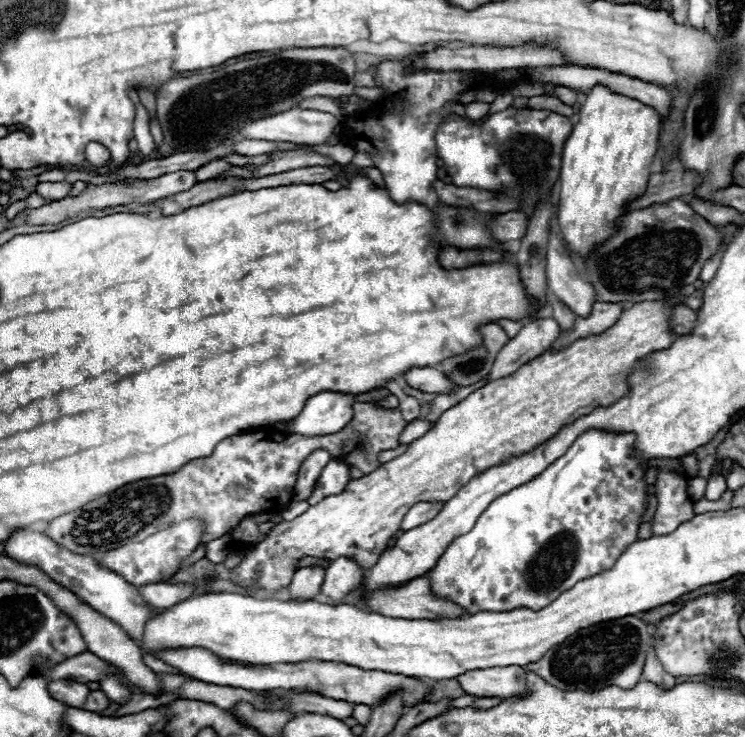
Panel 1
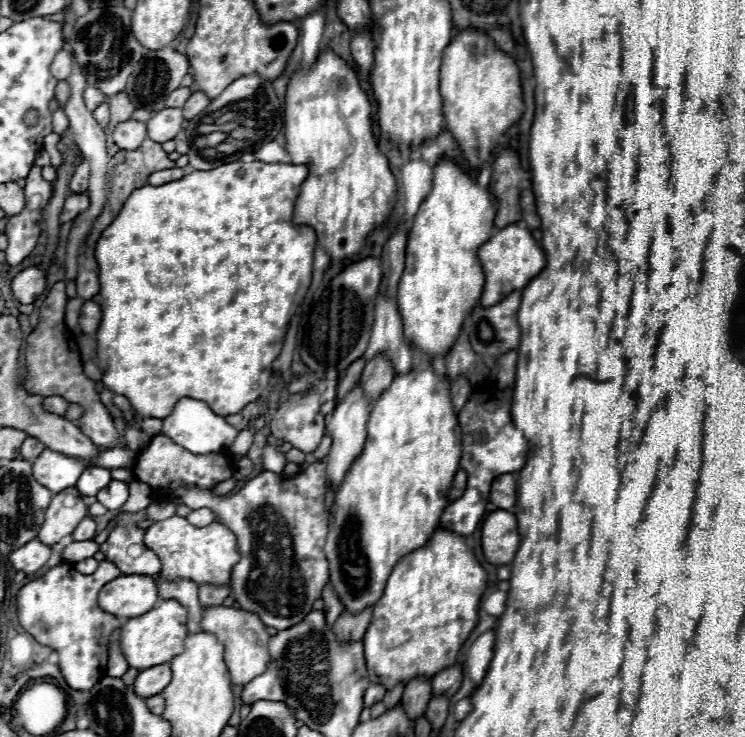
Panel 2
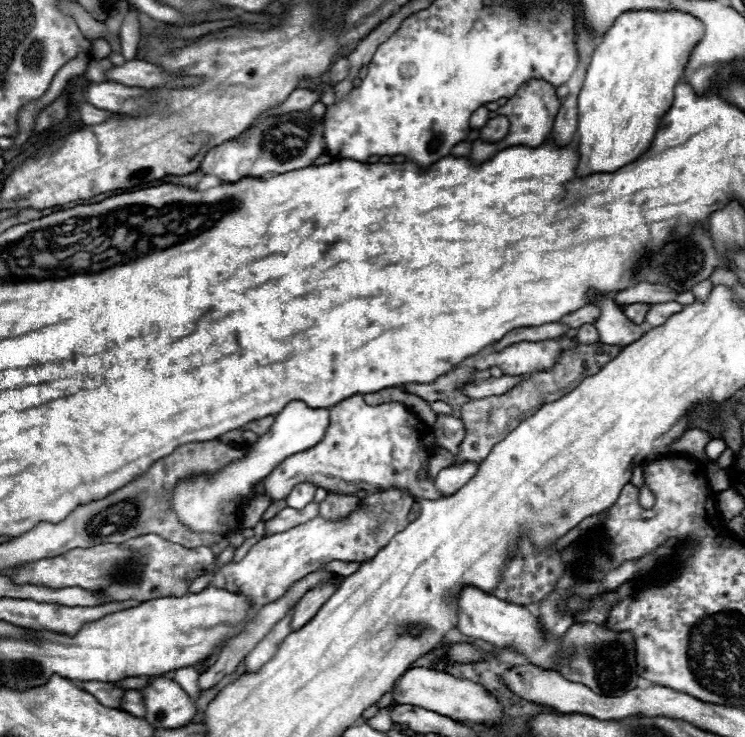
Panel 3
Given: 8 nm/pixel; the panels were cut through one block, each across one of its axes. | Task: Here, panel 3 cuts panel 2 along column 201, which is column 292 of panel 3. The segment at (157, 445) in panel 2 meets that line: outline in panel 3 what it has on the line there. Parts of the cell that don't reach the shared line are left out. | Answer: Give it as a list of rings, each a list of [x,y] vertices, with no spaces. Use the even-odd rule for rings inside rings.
[[[354,394],[330,408],[330,426],[326,436],[314,448],[288,456],[274,468],[266,480],[254,486],[250,498],[268,496],[272,502],[286,500],[290,490],[300,482],[312,482],[328,492],[356,494],[358,490],[378,492],[386,488],[404,488],[414,498],[438,500],[440,494],[428,476],[418,478],[420,468],[428,468],[428,458],[436,450],[434,434],[404,404],[368,406],[360,394]]]

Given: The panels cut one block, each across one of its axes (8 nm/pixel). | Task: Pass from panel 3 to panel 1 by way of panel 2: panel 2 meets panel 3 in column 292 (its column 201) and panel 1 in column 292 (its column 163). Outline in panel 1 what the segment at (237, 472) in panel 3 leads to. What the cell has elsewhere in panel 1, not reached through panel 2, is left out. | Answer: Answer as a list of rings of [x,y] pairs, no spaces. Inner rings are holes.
[[[320,392],[306,400],[302,412],[292,420],[288,434],[326,436],[340,432],[354,416],[354,396],[342,392]]]

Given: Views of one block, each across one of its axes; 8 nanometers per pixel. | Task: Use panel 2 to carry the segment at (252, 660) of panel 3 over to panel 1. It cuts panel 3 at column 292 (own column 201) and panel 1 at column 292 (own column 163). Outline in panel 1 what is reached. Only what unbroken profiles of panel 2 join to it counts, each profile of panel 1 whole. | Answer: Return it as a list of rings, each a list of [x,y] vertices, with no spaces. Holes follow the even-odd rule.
[[[308,566],[294,572],[290,582],[290,596],[298,600],[310,600],[320,594],[320,586],[324,582],[326,568],[322,566]]]

